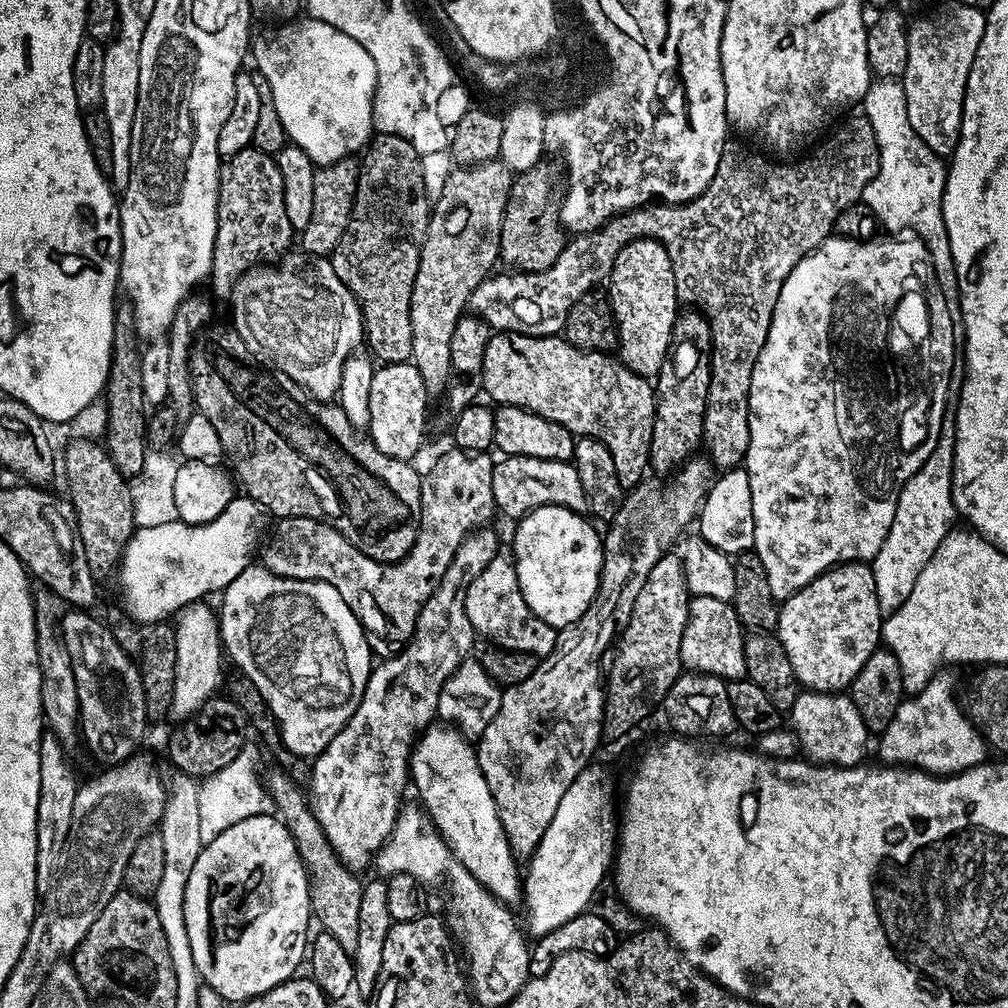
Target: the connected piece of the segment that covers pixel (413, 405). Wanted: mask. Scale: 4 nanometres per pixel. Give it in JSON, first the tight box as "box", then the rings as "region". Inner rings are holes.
{"box":[366,362,430,461],"region":[[[410,362],[385,363],[377,367],[370,382],[370,422],[366,429],[372,445],[390,458],[411,461],[412,455],[419,450],[420,443],[424,440],[424,419],[428,416],[428,403],[430,397],[422,382],[422,374],[418,374],[418,370]]]}

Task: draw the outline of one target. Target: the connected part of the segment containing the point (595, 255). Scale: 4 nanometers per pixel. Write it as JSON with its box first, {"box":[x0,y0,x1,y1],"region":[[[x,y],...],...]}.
{"box":[468,115,880,470],"region":[[[852,115],[843,121],[844,128],[835,129],[836,137],[828,141],[825,139],[815,149],[816,156],[809,160],[777,162],[755,151],[743,152],[740,148],[729,147],[718,162],[714,178],[710,178],[710,186],[706,186],[700,196],[687,200],[685,204],[653,202],[640,208],[632,208],[629,212],[619,212],[595,232],[573,235],[565,243],[562,254],[558,254],[558,262],[554,262],[554,266],[546,270],[508,274],[512,276],[489,275],[472,292],[468,308],[489,329],[497,332],[521,331],[539,333],[541,336],[557,335],[563,329],[570,306],[574,306],[574,302],[578,302],[582,294],[593,291],[599,285],[596,283],[600,279],[603,281],[611,277],[614,262],[625,246],[635,240],[658,241],[666,254],[670,254],[670,266],[674,266],[677,301],[703,312],[712,331],[712,381],[704,415],[703,443],[706,448],[708,444],[707,451],[717,469],[727,470],[743,465],[744,455],[750,446],[750,374],[754,374],[754,362],[766,342],[782,282],[786,282],[790,270],[798,266],[803,256],[809,256],[822,241],[833,235],[838,214],[851,208],[863,197],[866,186],[880,169],[880,151],[874,138],[874,126],[870,126],[864,115]]]}

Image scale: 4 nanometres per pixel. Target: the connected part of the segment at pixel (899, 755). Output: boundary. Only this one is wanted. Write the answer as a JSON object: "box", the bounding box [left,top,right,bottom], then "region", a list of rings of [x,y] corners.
{"box":[879,674,990,776],"region":[[[937,674],[923,690],[901,700],[890,726],[879,733],[880,756],[885,765],[907,766],[934,776],[955,776],[989,759],[990,745],[967,711],[952,697],[952,680]]]}

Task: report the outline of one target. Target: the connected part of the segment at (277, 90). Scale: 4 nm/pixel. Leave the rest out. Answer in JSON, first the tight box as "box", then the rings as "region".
{"box":[250,18,376,166],"region":[[[293,18],[275,25],[273,32],[264,32],[250,44],[250,56],[256,59],[255,71],[266,74],[274,94],[274,110],[282,118],[289,141],[297,144],[317,166],[349,159],[352,152],[367,149],[374,136],[372,107],[376,97],[376,67],[374,58],[358,46],[350,34],[342,34],[326,22],[311,18]]]}

